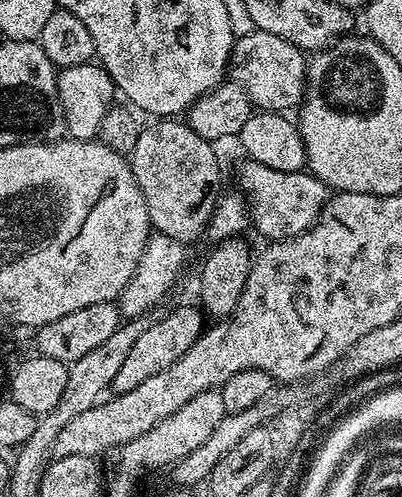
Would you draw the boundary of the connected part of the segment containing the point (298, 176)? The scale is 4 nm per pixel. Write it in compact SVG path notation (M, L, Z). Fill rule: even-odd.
M244 161L239 170L239 186L249 207L249 222L268 243L280 242L293 236L301 236L321 216L329 197L329 188L306 169L297 172L277 172L277 168L265 168L265 164Z

